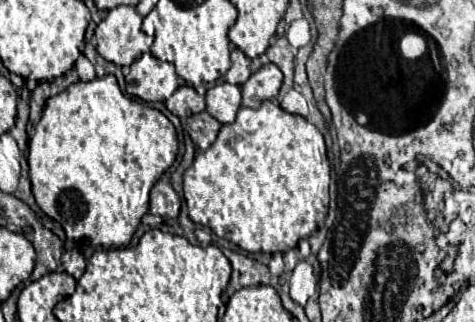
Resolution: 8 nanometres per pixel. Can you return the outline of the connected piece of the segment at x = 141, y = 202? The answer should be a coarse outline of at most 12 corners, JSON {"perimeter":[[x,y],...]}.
{"perimeter":[[115,75],[47,99],[39,209],[129,245],[175,161],[173,123]]}

